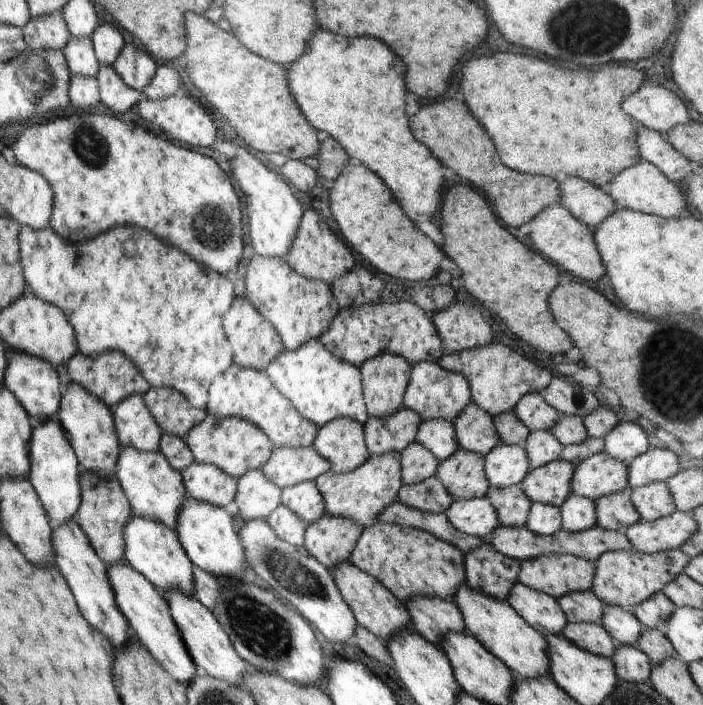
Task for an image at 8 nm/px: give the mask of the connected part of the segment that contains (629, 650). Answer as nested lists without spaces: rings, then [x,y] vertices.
[[[617,644],[611,661],[618,680],[631,683],[648,682],[652,665],[650,659],[639,648]]]

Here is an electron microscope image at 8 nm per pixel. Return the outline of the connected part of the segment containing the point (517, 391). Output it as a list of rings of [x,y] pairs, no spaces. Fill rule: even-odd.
[[[495,340],[478,348],[455,353],[444,352],[438,363],[447,371],[464,375],[471,390],[471,400],[492,417],[514,410],[516,403],[529,392],[542,393],[553,378],[547,369],[538,367],[524,355]]]

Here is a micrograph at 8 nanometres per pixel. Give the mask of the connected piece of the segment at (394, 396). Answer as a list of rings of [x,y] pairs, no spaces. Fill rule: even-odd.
[[[379,354],[359,367],[370,417],[388,418],[403,406],[413,365],[403,356]]]

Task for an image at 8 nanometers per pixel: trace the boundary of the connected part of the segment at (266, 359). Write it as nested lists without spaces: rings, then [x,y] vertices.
[[[234,298],[228,316],[224,318],[224,332],[234,348],[234,365],[256,370],[265,368],[285,350],[278,331],[264,318],[246,298]]]

